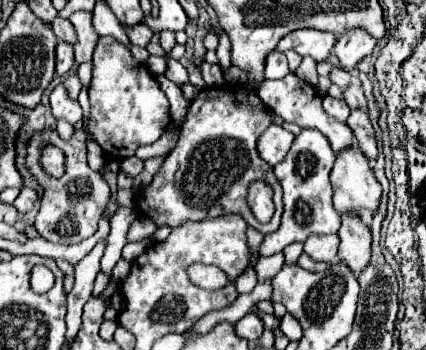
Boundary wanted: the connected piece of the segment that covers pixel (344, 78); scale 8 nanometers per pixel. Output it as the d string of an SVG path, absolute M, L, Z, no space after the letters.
M335 67L333 71L331 71L331 77L329 77L335 85L339 85L341 89L345 87L345 85L351 85L351 75L345 71L345 69L341 69L341 67Z

